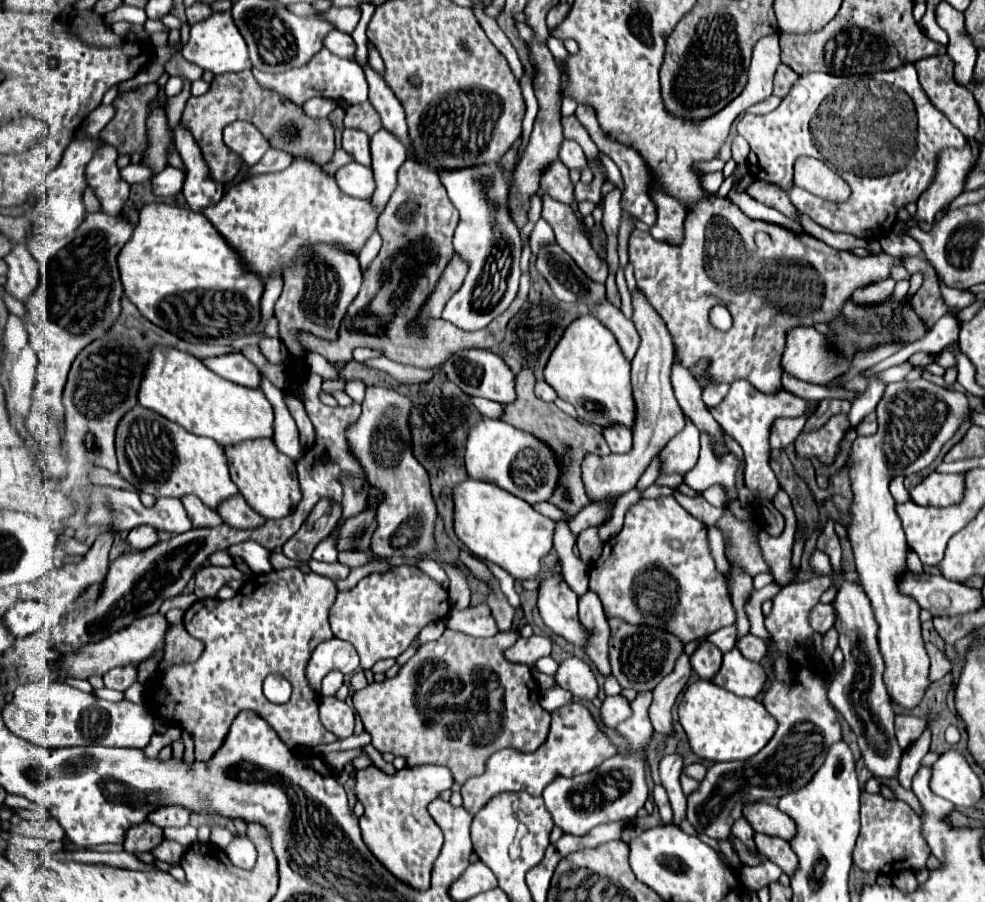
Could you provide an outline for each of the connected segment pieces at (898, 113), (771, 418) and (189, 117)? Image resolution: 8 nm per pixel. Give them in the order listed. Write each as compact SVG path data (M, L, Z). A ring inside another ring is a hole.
M905 65L903 69L889 73L875 73L875 77L867 79L855 75L835 77L829 73L809 73L793 85L789 95L775 111L767 115L743 115L737 123L737 133L743 135L751 147L747 159L751 175L777 183L789 193L791 203L819 225L863 239L881 239L889 235L891 225L897 219L897 211L909 203L917 203L925 187L933 183L939 153L947 147L961 149L967 145L965 135L955 125L951 125L951 121L941 111L937 111L937 107L925 95L913 65ZM799 155L813 155L815 159L825 161L827 167L837 171L851 185L851 197L845 203L831 203L795 187L793 163Z
M739 379L731 385L729 395L715 407L711 409L715 421L727 429L727 433L739 441L739 445L745 451L745 483L751 489L755 497L761 499L773 499L775 493L781 489L777 475L769 467L769 455L771 455L771 445L769 445L769 435L771 427L779 417L801 417L803 411L807 409L807 399L797 397L785 389L777 389L771 395L765 395L763 391L757 391L753 385L749 385L745 379Z
M251 71L241 73L229 73L229 75L217 75L211 83L211 89L201 97L189 97L187 107L183 111L183 123L191 129L193 137L197 139L205 161L211 169L213 179L219 183L227 183L235 177L237 165L235 165L235 153L227 149L223 143L223 129L237 121L251 121L271 143L275 149L283 149L291 153L293 157L309 155L315 163L329 163L335 153L335 137L333 137L333 125L329 119L311 119L303 113L303 109L295 103L281 101L275 93L269 93L259 87L259 83L253 79Z

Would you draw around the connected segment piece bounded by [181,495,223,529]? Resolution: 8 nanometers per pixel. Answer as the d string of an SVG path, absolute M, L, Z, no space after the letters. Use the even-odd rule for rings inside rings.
M185 495L185 497L181 497L181 501L185 503L185 509L187 509L189 519L191 519L195 529L199 529L199 527L219 527L223 523L221 515L217 511L209 509L209 507L205 507L201 503L201 499L197 499L193 495Z

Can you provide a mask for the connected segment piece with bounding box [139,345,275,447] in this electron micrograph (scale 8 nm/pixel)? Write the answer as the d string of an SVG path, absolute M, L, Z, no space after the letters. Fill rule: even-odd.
M157 345L139 389L139 403L193 435L211 437L223 447L249 439L273 439L273 405L261 389L247 389L211 373L197 357Z

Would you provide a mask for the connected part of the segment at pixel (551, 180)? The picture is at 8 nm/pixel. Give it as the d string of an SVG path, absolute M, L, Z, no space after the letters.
M557 161L553 163L553 167L549 167L549 171L545 171L545 175L541 175L541 193L567 203L573 207L573 211L577 213L577 217L581 219L581 213L577 211L577 205L573 205L573 183L569 179L569 169Z

